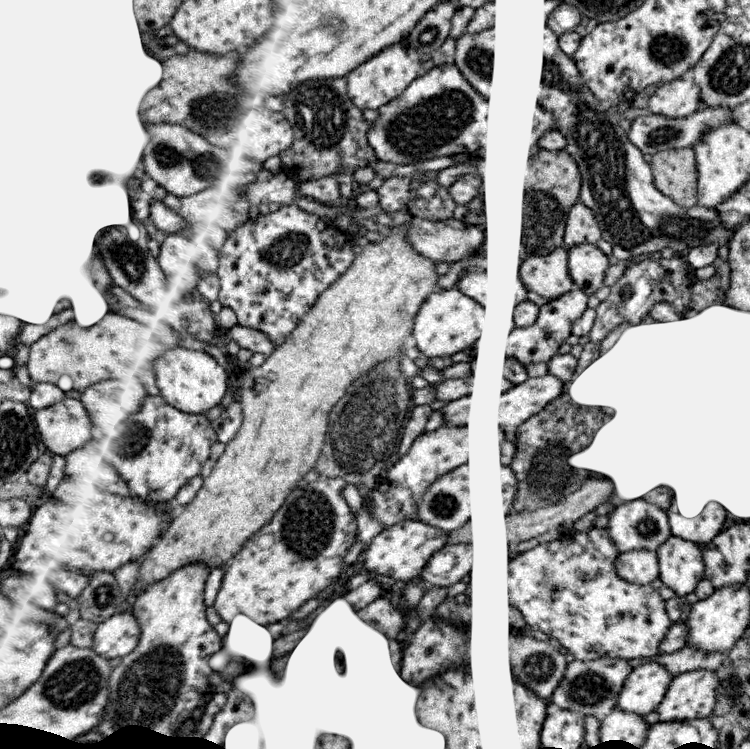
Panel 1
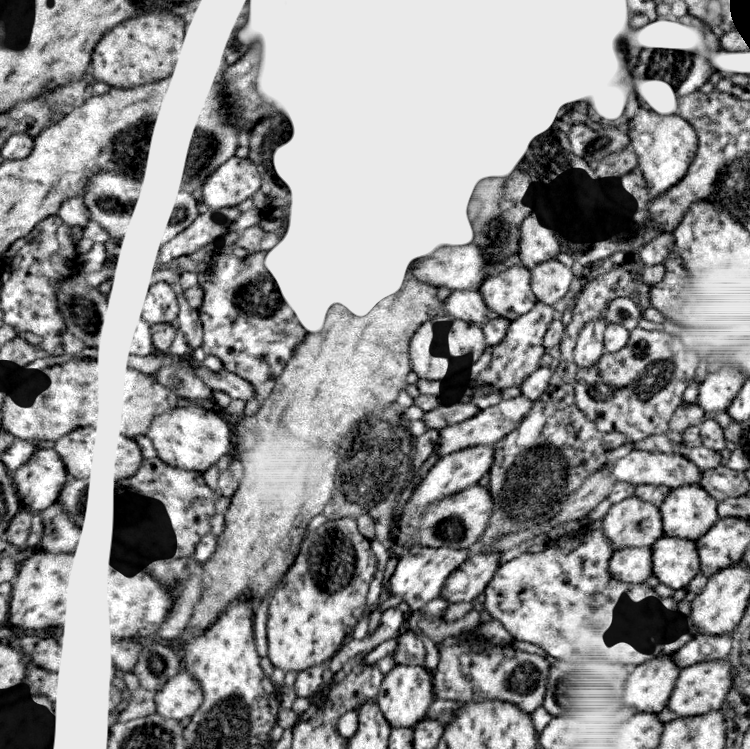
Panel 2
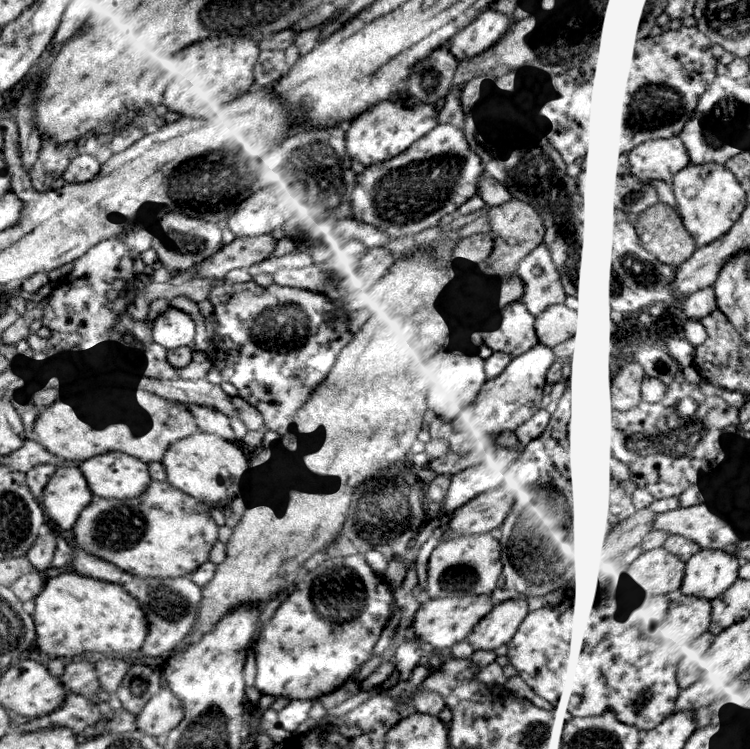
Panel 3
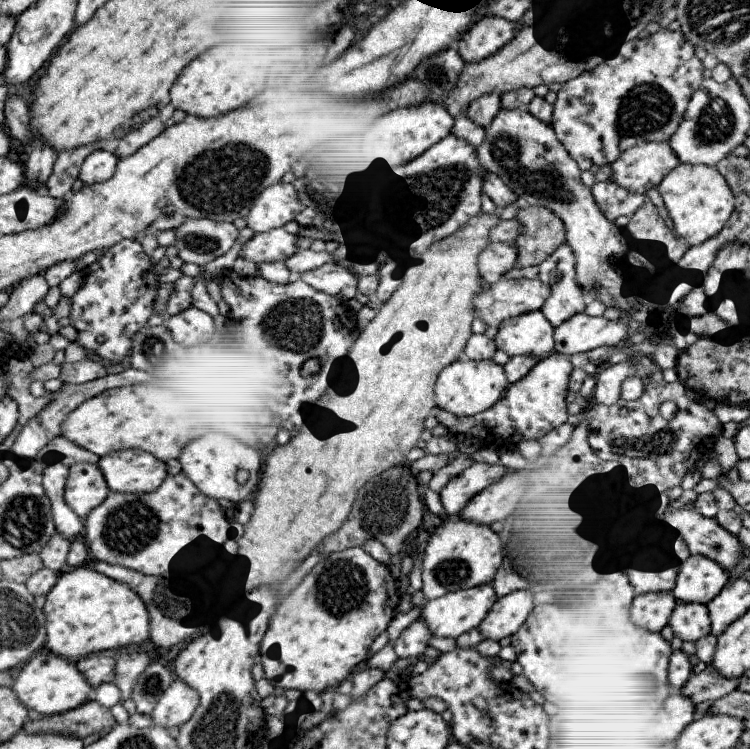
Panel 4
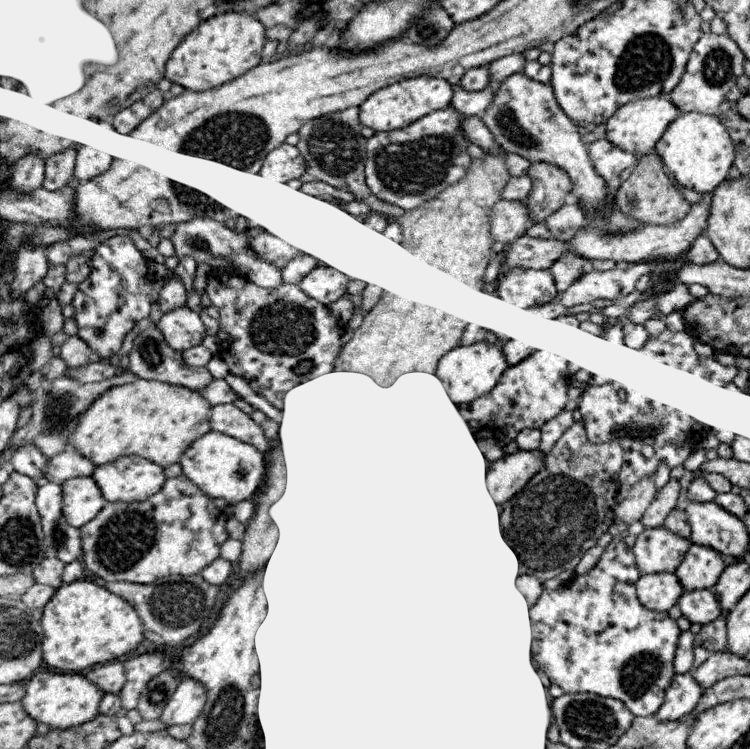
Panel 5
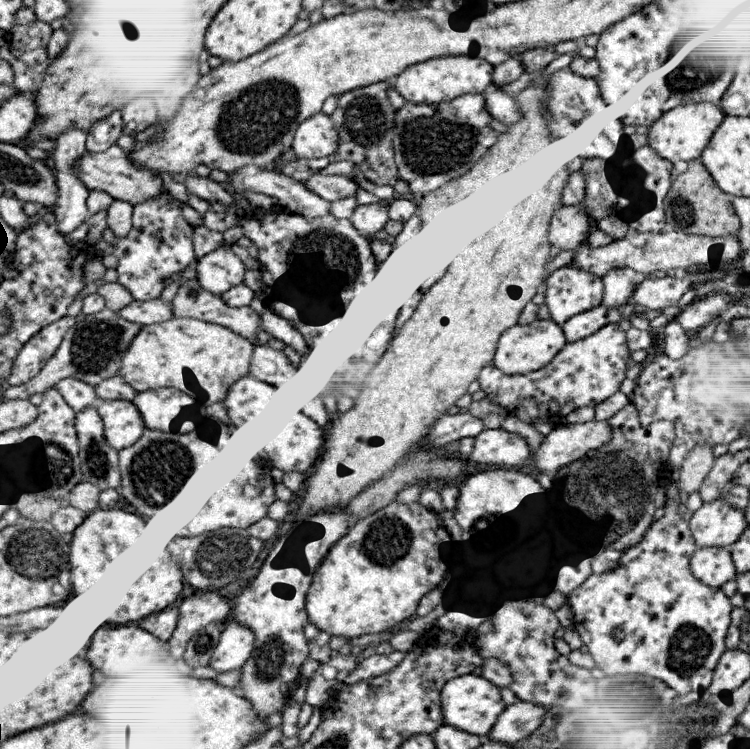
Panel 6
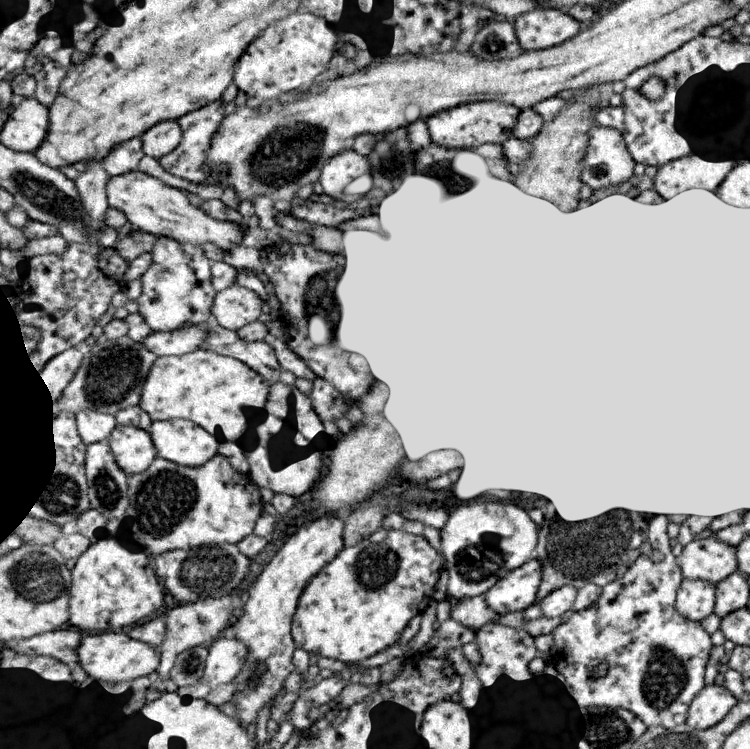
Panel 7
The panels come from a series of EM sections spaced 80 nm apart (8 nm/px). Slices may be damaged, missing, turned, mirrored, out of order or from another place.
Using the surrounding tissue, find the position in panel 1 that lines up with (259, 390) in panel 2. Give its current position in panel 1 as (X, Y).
(268, 344)

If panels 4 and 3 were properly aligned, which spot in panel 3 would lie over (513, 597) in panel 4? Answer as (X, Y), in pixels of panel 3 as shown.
(514, 602)

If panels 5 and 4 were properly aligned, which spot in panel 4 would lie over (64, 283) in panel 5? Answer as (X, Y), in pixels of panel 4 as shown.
(66, 294)

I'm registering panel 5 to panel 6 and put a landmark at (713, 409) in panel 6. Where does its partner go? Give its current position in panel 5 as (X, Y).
(658, 428)

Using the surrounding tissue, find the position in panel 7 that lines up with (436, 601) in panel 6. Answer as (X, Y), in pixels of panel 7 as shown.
(419, 627)

